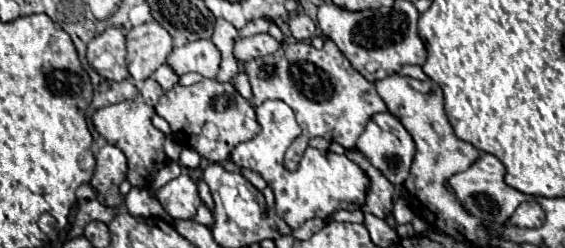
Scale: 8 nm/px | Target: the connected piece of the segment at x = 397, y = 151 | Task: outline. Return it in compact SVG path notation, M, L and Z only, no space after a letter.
M388 111L384 113L378 113L374 115L368 125L366 125L366 131L360 135L358 143L356 143L356 149L376 167L382 171L382 175L392 183L392 185L400 185L406 181L408 177L408 171L410 171L410 163L412 163L412 157L416 153L416 145L410 137L410 133L404 129L404 125Z

